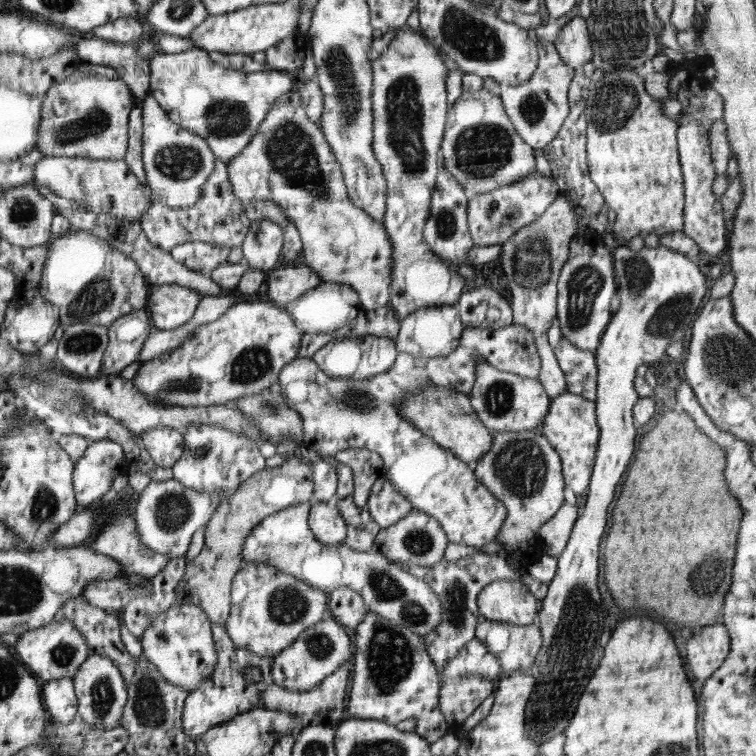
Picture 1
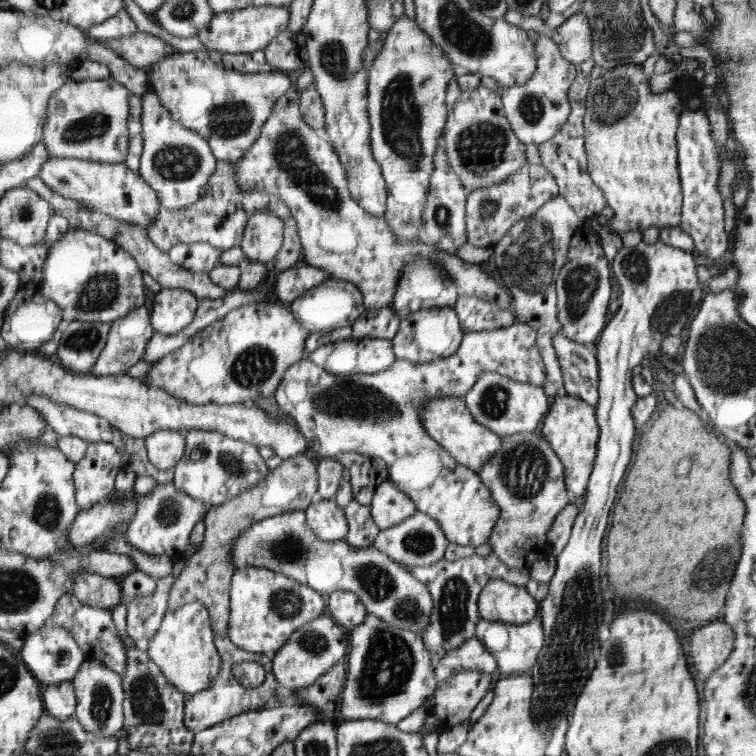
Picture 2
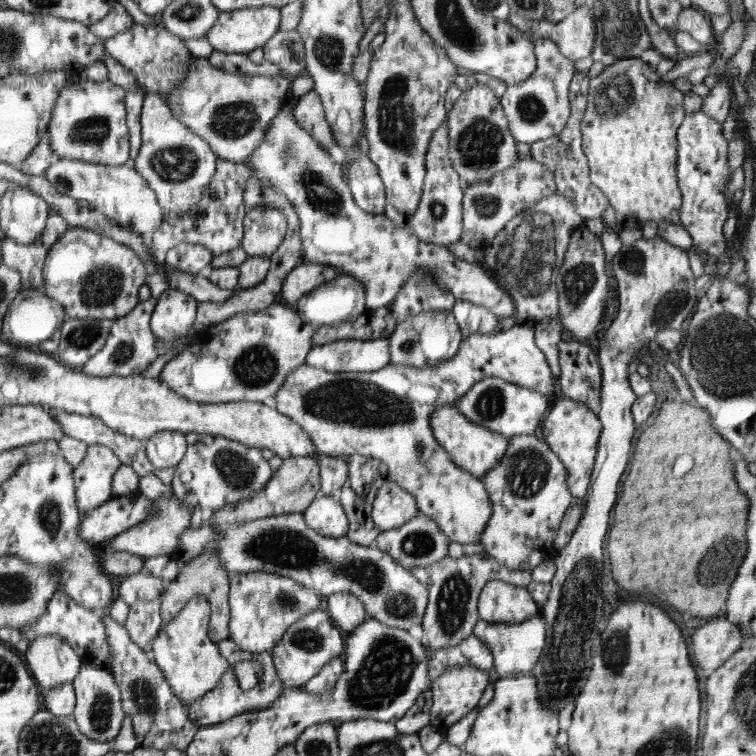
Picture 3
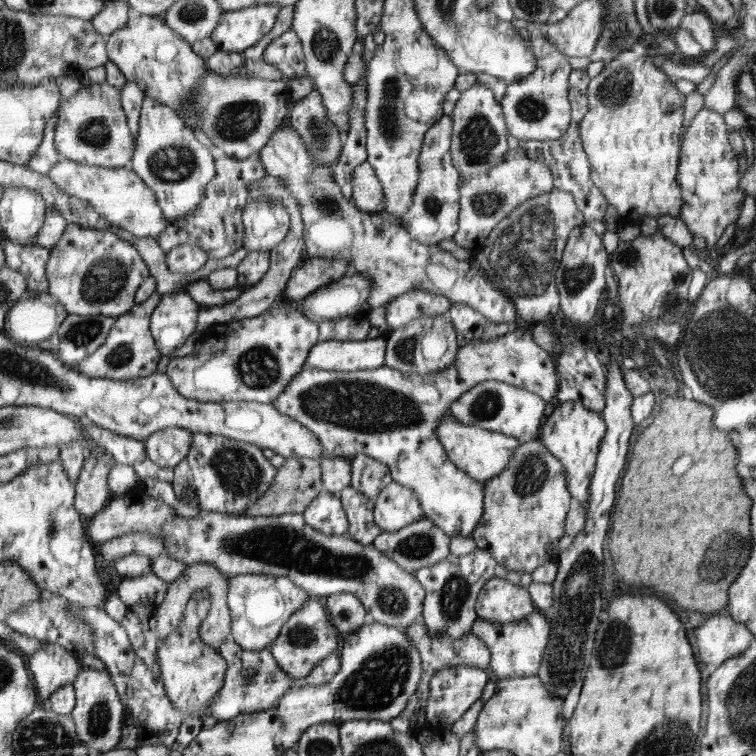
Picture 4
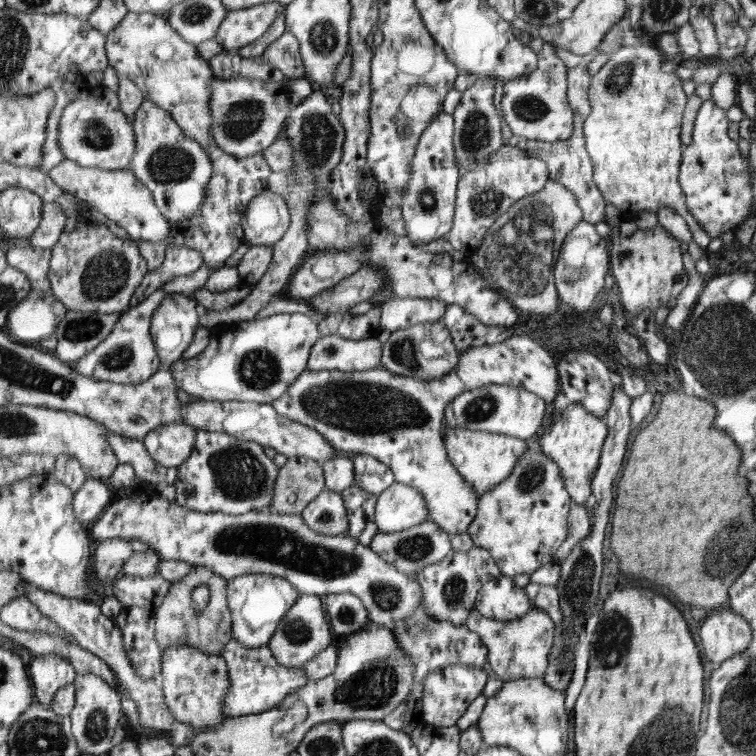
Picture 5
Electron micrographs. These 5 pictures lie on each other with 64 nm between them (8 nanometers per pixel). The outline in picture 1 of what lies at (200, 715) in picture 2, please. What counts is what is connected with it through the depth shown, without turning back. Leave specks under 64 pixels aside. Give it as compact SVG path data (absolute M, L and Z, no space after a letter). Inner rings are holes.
M213 623L213 641L216 643L218 662L214 665L212 676L202 681L200 687L189 692L182 713L184 734L193 740L204 734L214 725L229 721L232 717L242 714L246 709L259 708L262 704L262 693L266 687L274 684L271 674L272 658L246 651L236 646L226 627L222 623ZM244 666L256 666L262 672L259 682L245 683Z

